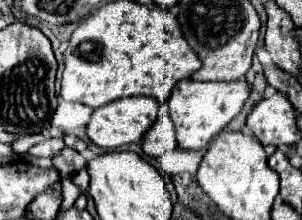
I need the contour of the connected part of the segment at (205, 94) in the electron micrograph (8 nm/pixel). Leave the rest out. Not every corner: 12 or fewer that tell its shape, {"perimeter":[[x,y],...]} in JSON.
{"perimeter":[[183,79],[167,101],[181,149],[207,149],[241,111],[241,81]]}

